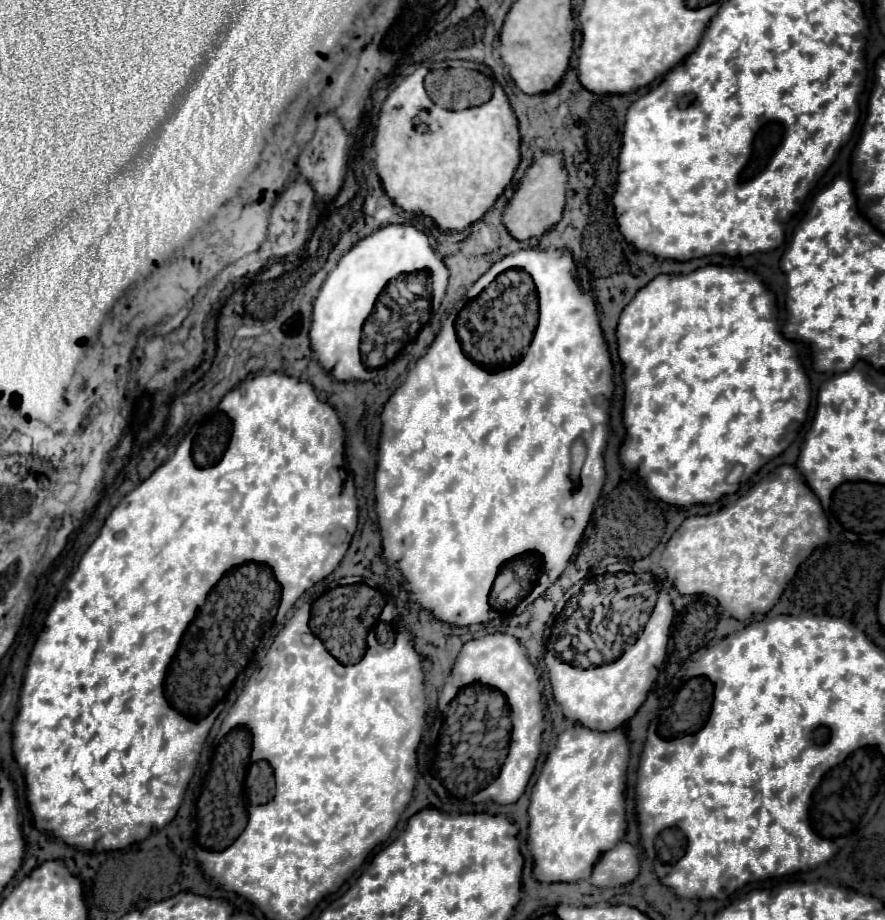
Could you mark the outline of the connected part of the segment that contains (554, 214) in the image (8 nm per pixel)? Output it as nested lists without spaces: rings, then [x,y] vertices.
[[[545,153],[527,169],[525,177],[521,179],[513,199],[505,207],[503,225],[517,241],[539,239],[551,227],[561,221],[563,207],[565,207],[565,191],[567,191],[567,171],[563,167],[563,157],[559,153]]]

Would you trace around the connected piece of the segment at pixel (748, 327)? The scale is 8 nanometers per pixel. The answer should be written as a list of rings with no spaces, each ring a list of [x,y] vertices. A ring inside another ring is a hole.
[[[703,267],[689,275],[659,275],[635,299],[623,309],[617,325],[617,351],[623,363],[623,383],[625,383],[625,407],[623,407],[623,425],[627,437],[619,449],[619,459],[625,471],[635,473],[643,479],[645,487],[663,503],[675,507],[691,507],[699,503],[715,503],[725,495],[735,493],[753,473],[757,473],[769,459],[783,453],[789,445],[787,429],[797,419],[797,431],[803,425],[809,409],[809,379],[795,357],[795,343],[785,339],[779,333],[779,323],[773,315],[773,295],[765,289],[765,285],[749,271],[739,267]],[[733,467],[739,467],[739,475],[735,485],[727,483],[727,477]]]

